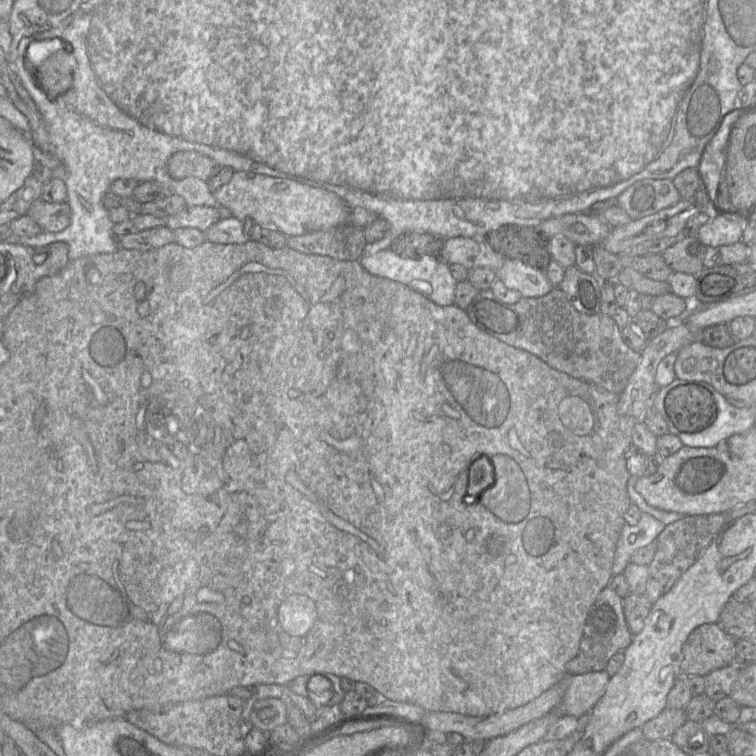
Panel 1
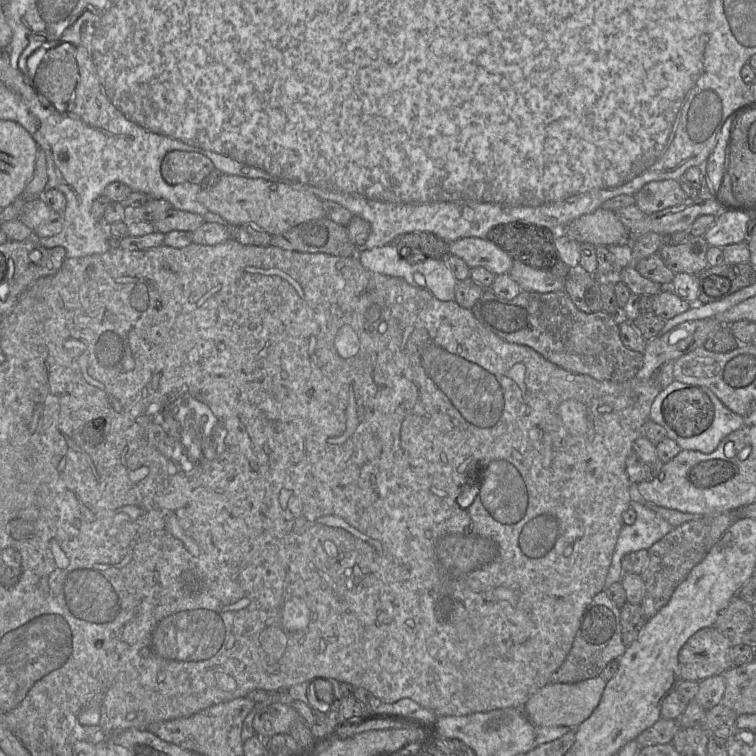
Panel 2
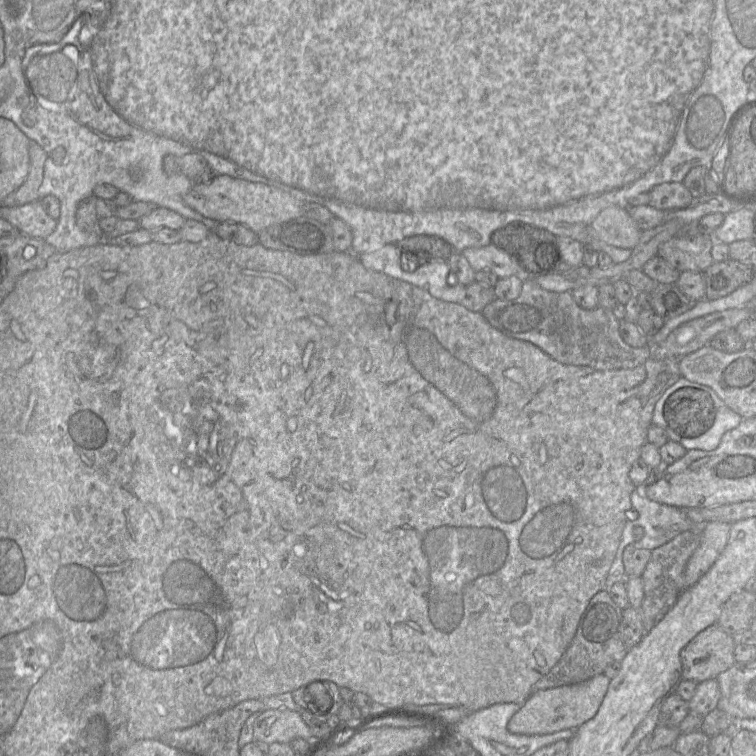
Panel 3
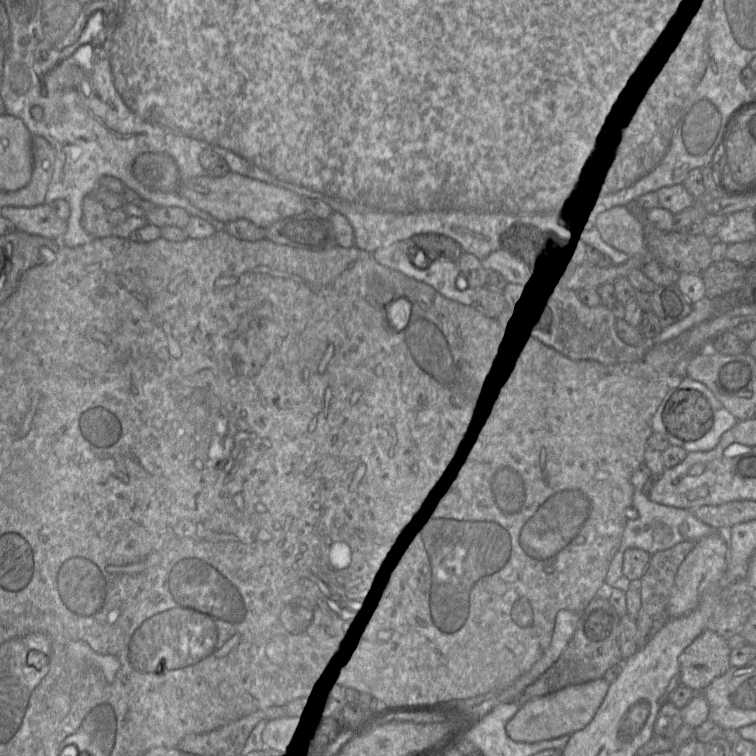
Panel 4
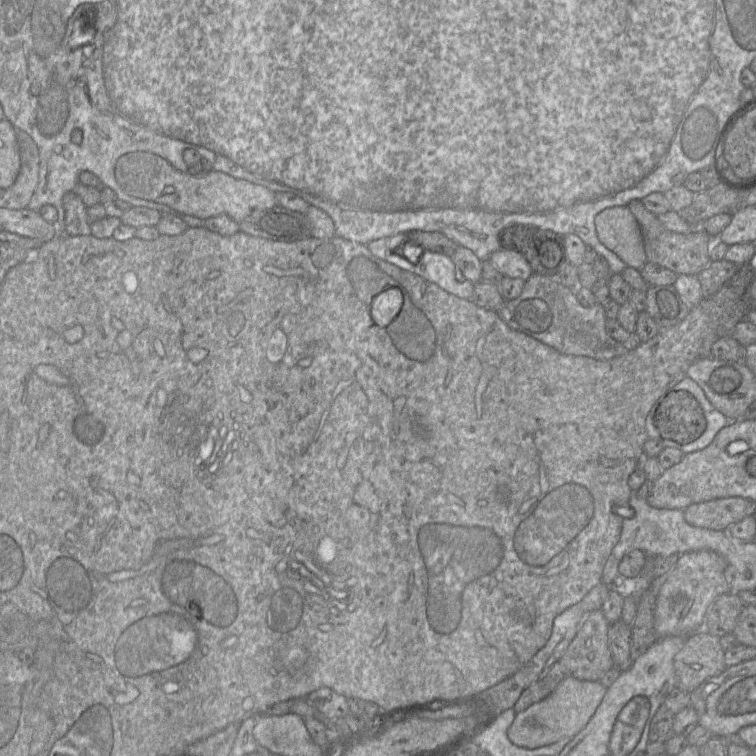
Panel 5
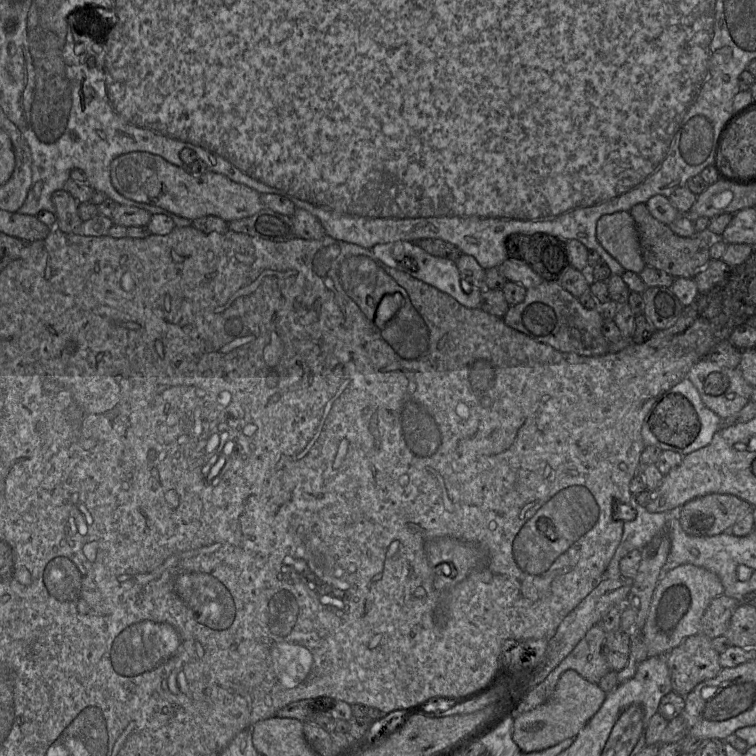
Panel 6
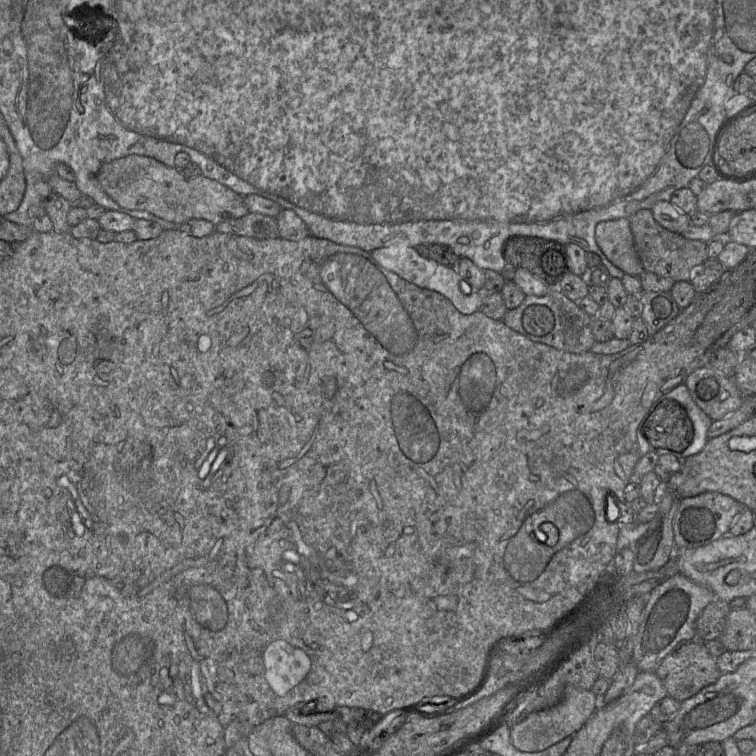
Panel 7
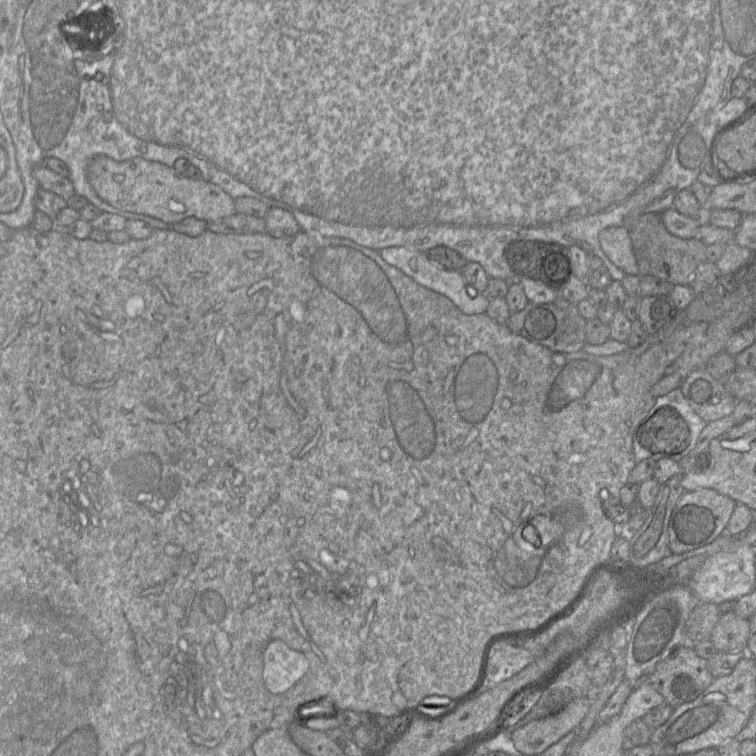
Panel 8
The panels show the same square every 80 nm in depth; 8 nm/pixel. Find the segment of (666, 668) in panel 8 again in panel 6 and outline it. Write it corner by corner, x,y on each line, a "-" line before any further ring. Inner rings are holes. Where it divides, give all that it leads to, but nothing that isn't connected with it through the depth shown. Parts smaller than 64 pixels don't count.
701,632
683,640
666,655
672,692
685,697
699,683
716,677
722,670
719,656

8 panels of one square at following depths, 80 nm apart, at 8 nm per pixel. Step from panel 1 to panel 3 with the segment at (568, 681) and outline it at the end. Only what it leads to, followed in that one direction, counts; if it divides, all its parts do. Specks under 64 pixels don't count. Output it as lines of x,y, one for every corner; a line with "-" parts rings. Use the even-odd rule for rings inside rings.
600,674
578,684
533,692
508,722
508,731
521,735
544,735
564,729
577,729
596,715
610,680
604,674

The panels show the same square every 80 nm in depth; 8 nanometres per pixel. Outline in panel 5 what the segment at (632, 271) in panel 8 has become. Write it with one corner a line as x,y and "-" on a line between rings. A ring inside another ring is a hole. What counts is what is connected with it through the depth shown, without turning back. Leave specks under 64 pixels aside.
627,206
603,210
595,218
595,229
600,243
618,256
627,267
640,270
647,261
640,226

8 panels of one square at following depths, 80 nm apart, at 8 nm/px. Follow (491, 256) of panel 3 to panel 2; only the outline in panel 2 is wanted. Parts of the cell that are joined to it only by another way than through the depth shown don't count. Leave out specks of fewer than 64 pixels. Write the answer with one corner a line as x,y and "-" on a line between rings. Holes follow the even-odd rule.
462,238
449,244
450,255
461,258
470,269
485,268
495,276
507,274
513,260
486,239

